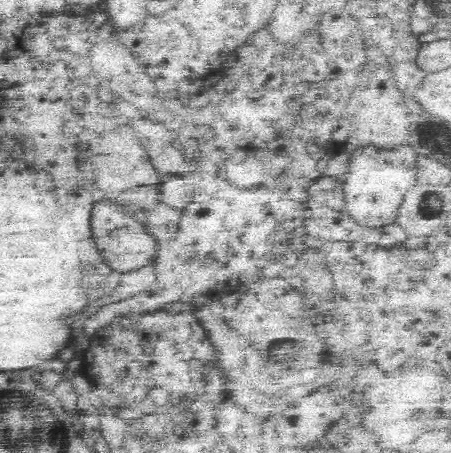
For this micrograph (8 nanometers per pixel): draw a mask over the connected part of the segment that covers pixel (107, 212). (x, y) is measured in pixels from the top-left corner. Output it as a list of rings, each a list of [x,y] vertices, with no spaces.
[[[99,200],[99,202],[91,204],[91,210],[87,214],[94,245],[102,254],[104,261],[113,269],[115,278],[141,270],[141,268],[153,267],[156,261],[158,251],[156,240],[148,233],[143,224],[139,224],[140,216],[136,214],[129,216],[129,214],[135,213],[123,205],[112,201],[107,202],[107,200]]]

